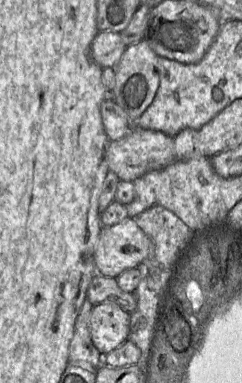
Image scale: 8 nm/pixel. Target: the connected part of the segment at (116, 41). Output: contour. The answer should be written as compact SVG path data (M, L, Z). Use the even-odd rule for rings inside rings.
M99 31L90 45L90 57L102 68L115 67L125 50L120 33Z

